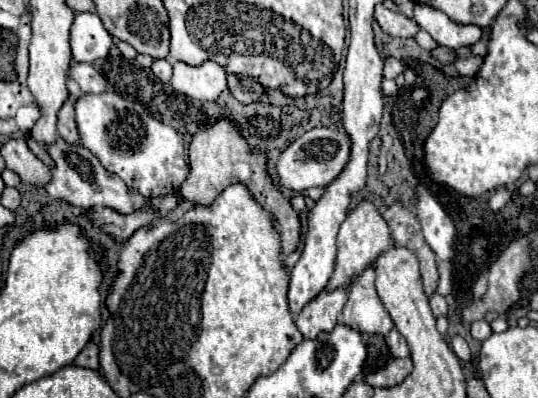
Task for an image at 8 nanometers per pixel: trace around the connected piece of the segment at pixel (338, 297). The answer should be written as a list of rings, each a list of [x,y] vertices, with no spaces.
[[[338,288],[336,292],[320,292],[316,300],[312,300],[308,306],[302,308],[300,314],[294,316],[294,322],[302,336],[314,340],[320,332],[332,332],[332,328],[338,324],[346,298],[348,292],[344,288]]]

